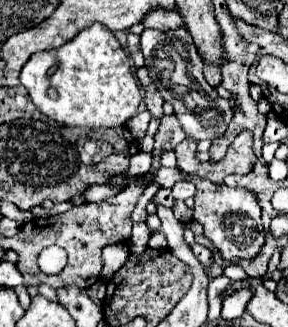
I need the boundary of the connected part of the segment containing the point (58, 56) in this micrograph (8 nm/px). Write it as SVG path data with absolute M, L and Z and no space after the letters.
M93 23L79 31L71 41L55 51L39 51L31 55L21 71L21 85L29 91L41 113L67 127L123 127L137 113L141 103L141 89L131 71L127 53L115 35L101 23Z

